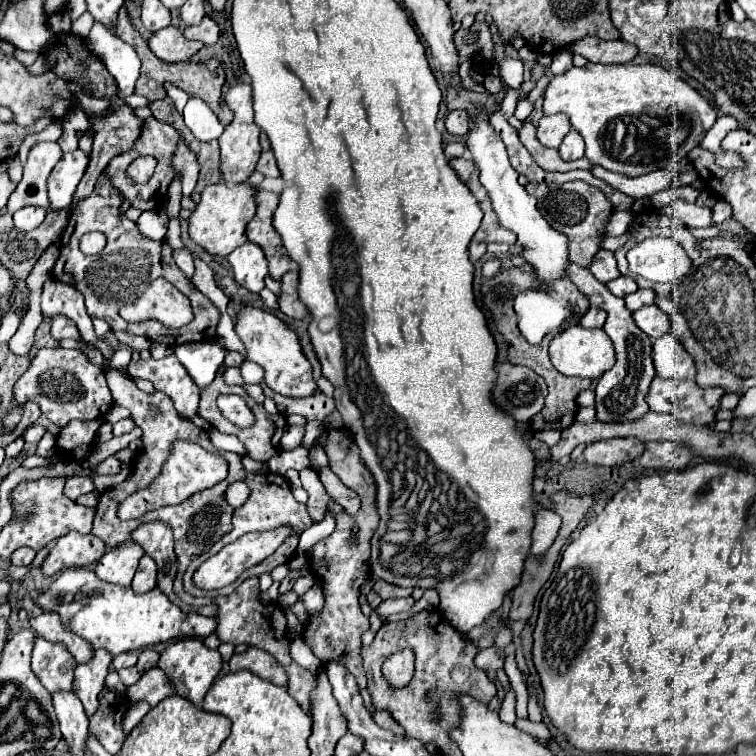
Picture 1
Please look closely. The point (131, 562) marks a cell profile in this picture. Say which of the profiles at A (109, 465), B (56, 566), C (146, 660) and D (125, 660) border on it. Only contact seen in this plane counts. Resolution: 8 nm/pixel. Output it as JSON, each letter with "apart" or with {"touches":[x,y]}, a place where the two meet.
{"A":"apart","B":{"touches":[100,558]},"C":"apart","D":"apart"}

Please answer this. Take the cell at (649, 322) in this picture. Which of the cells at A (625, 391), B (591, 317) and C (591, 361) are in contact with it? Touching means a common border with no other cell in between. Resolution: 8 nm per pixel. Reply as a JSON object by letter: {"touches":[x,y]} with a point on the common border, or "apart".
{"A":{"touches":[639,327]},"B":"apart","C":"apart"}

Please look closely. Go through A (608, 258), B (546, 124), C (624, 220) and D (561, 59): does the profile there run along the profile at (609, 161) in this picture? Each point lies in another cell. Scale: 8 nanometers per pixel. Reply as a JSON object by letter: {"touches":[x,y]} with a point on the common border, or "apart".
{"A":"apart","B":{"touches":[560,113]},"C":"apart","D":{"touches":[562,72]}}

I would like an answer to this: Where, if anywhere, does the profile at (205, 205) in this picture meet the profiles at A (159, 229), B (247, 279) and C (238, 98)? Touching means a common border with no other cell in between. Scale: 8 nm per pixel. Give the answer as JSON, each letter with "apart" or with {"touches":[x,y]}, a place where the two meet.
{"A":"apart","B":{"touches":[235,248]},"C":{"touches":[233,184]}}

